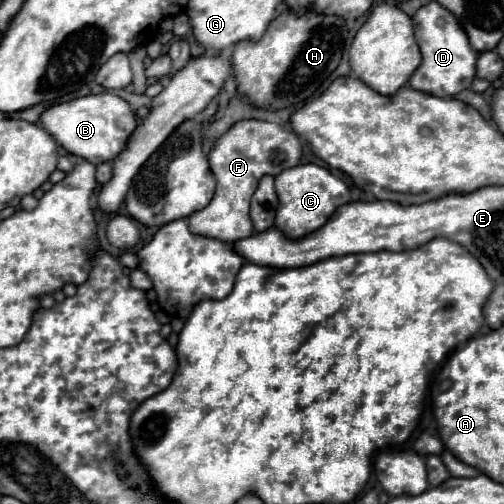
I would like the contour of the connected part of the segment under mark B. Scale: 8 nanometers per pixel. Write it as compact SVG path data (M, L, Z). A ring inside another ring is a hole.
M88 94L82 98L74 98L74 102L60 102L46 108L40 114L40 126L70 154L76 154L92 164L112 162L122 148L126 146L130 134L134 132L138 120L134 118L134 110L126 100L116 94Z

